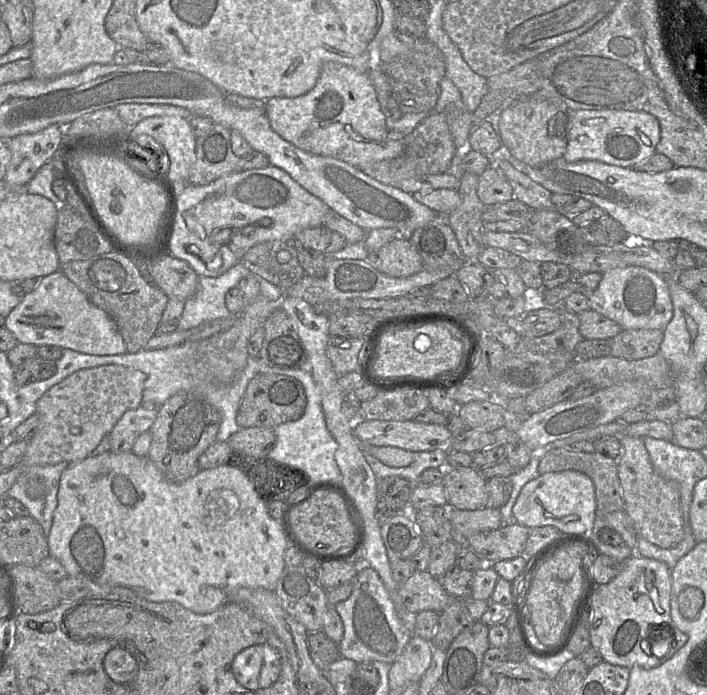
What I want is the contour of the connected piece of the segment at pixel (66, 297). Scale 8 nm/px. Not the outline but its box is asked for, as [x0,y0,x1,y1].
[5,270,127,355]

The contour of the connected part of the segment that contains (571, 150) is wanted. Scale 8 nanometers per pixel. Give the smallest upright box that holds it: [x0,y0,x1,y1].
[562,109,659,168]

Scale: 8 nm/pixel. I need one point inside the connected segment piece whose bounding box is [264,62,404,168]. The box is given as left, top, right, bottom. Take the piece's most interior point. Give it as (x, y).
(340, 117)

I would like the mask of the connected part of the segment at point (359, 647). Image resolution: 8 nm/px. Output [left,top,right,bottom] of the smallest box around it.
[335,565,413,664]

